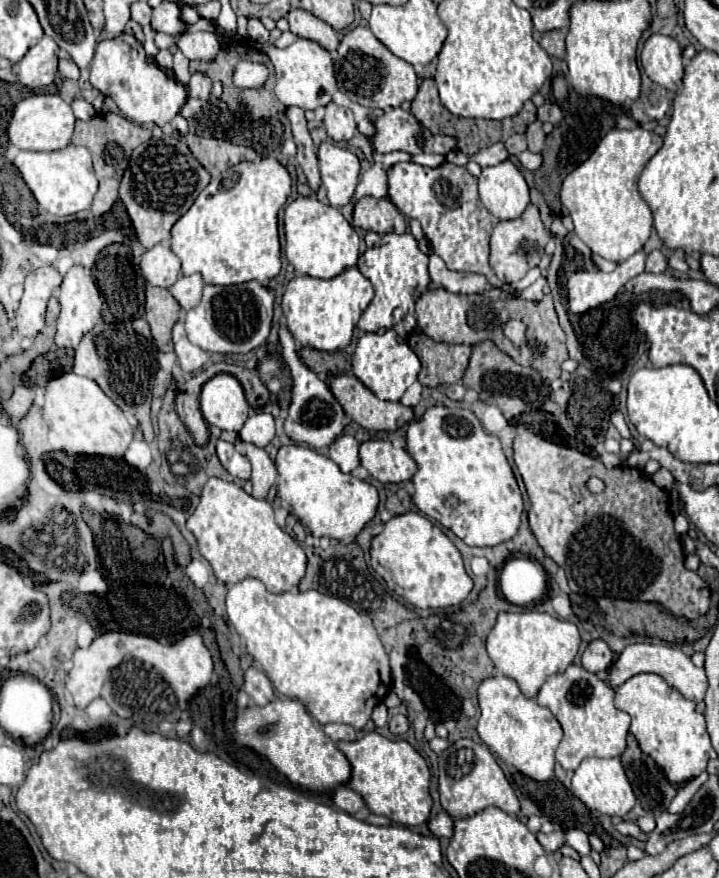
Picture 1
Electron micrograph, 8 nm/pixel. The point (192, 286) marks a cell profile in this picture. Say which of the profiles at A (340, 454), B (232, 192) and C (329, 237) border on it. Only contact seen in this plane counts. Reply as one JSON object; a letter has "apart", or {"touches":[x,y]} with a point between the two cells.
{"A":"apart","B":{"touches":[195,273]},"C":"apart"}

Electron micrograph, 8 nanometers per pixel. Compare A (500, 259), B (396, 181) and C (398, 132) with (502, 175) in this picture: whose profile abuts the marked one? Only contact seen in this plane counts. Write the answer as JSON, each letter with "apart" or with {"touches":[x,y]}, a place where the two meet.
{"A":{"touches":[515,217]},"B":{"touches":[482,202]},"C":"apart"}

